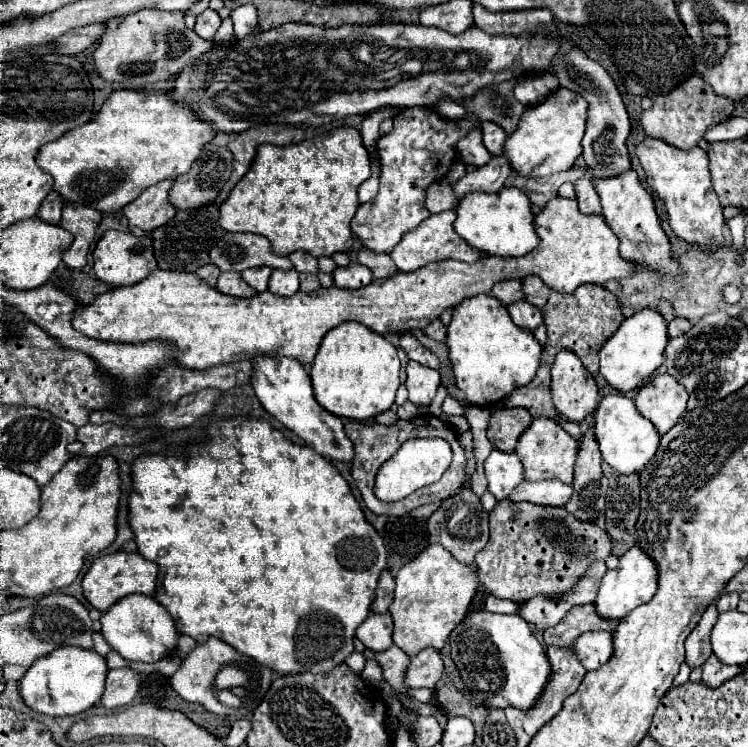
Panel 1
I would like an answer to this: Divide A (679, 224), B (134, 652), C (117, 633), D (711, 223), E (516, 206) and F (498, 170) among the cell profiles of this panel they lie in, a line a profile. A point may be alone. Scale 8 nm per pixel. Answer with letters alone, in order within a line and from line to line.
A D
B C
E
F

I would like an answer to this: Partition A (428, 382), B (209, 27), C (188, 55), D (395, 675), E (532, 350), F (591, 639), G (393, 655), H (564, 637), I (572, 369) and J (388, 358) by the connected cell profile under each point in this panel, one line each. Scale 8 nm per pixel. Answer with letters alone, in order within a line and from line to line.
A
B
C
D G
E
F
H
I
J

